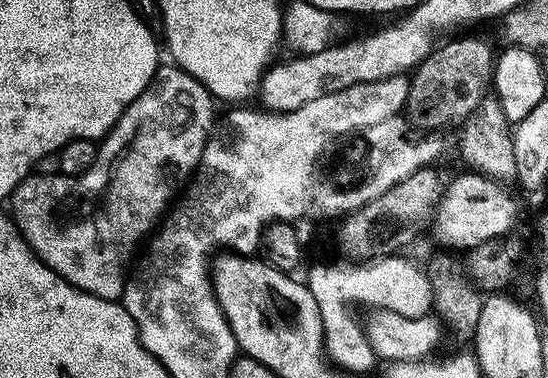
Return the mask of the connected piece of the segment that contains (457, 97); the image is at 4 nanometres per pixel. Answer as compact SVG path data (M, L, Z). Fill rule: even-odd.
M462 37L446 41L451 43L443 42L417 67L413 76L408 119L418 131L422 130L419 132L442 133L445 127L461 128L477 113L478 107L491 92L496 62L496 50L494 51L493 45L486 39L458 38Z

